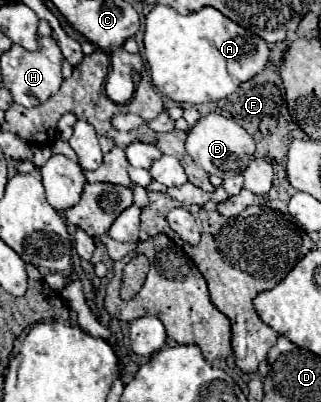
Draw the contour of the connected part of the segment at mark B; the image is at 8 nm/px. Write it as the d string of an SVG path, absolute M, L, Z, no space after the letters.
M209 113L209 115L201 117L195 127L191 127L191 131L187 135L187 141L185 141L185 149L187 149L189 157L199 167L203 167L209 175L217 175L221 179L227 179L227 177L243 173L247 169L247 165L253 161L255 141L233 119L225 119L219 113Z

